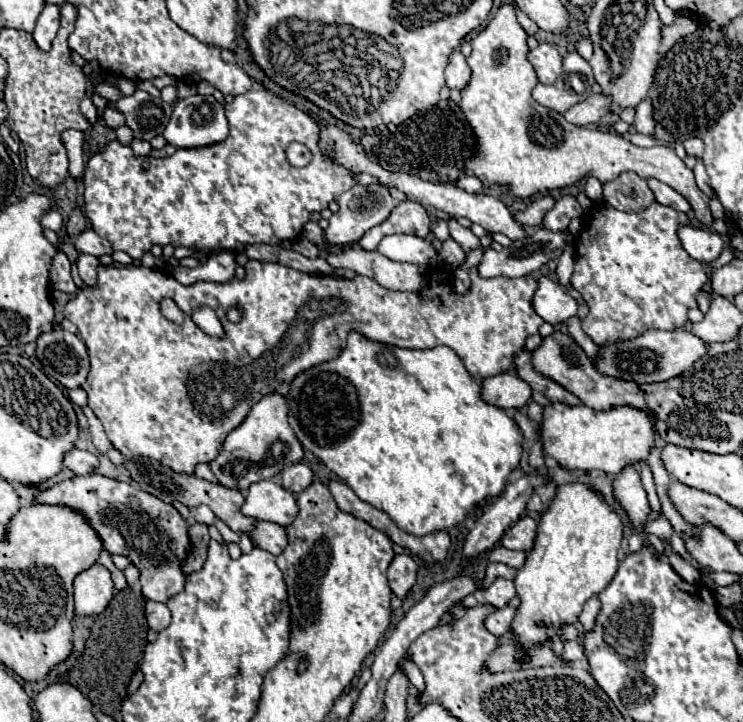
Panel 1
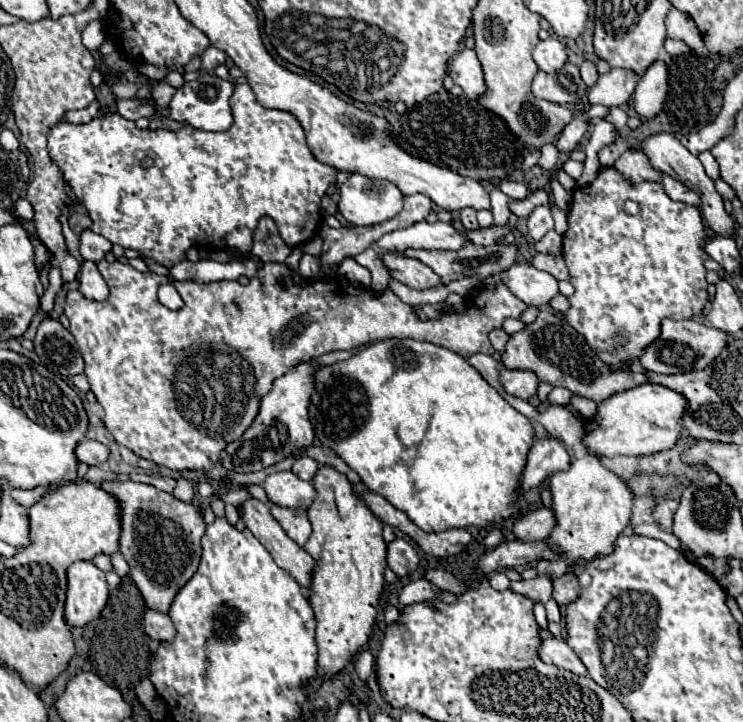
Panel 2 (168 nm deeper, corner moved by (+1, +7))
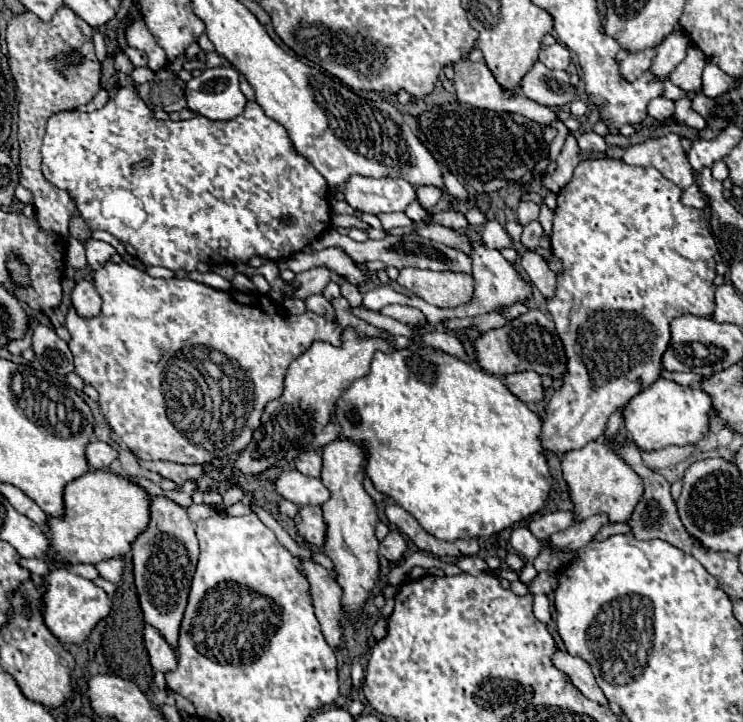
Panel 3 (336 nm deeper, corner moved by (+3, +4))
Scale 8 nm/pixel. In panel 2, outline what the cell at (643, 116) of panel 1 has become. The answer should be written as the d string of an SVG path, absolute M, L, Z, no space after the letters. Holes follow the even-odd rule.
M654 61L640 77L634 91L634 107L636 111L650 119L658 115L662 109L662 101L668 95L668 65L664 61Z

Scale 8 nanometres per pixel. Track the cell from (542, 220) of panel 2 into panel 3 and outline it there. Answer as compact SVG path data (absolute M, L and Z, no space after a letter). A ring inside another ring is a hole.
M530 222L524 226L524 232L522 232L522 244L528 248L528 250L536 250L540 238L543 236L543 228L540 226L540 222Z

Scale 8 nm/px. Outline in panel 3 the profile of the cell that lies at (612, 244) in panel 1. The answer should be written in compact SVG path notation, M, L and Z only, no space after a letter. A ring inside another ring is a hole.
M596 158L596 160L584 160L576 166L574 178L558 192L558 208L554 212L554 230L552 230L552 252L562 260L564 264L564 274L558 276L558 286L556 286L556 296L546 300L550 316L556 324L556 332L560 334L566 350L568 350L568 378L562 380L562 388L552 394L548 406L546 406L546 418L542 424L542 434L540 442L546 454L556 454L562 456L570 450L580 450L588 442L600 438L606 430L606 422L610 414L616 410L622 410L632 396L638 392L646 390L654 380L660 378L662 366L660 358L670 342L670 320L682 314L698 314L698 316L710 316L714 310L714 278L716 278L716 242L710 234L706 214L704 210L698 208L688 208L680 202L682 190L666 180L656 168L640 168L640 166L628 166L622 160L612 160L612 158Z

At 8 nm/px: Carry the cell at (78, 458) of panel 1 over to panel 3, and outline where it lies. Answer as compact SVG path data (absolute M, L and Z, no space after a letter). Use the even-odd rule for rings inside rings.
M92 440L86 448L86 458L88 458L88 464L92 470L100 470L100 468L110 466L118 458L118 452L106 442Z

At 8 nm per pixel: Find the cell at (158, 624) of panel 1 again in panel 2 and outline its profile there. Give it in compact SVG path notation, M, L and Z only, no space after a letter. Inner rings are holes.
M148 609L146 615L144 615L144 631L150 639L158 641L158 643L164 643L164 641L172 641L176 631L174 631L174 623L168 615L164 613L158 613L158 611L152 611Z

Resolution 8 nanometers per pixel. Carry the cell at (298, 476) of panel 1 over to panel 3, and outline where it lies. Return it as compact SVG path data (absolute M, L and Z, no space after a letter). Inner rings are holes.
M308 450L308 452L300 452L294 460L294 468L306 476L314 476L318 478L320 476L320 470L322 470L322 458L316 450Z

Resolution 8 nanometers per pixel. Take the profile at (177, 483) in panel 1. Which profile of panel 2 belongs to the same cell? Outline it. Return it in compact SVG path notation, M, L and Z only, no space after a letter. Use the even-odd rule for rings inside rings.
M248 499L242 503L240 513L244 515L246 527L254 533L254 537L270 551L274 561L288 571L296 583L304 589L310 587L310 579L314 575L314 559L308 555L298 543L294 543L280 523L270 515L270 509L258 501Z

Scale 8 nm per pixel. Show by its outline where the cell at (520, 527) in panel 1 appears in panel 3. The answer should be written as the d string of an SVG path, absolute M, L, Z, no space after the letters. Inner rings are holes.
M550 512L550 514L542 514L542 516L536 516L534 520L530 520L528 522L528 530L538 540L546 540L550 534L566 530L572 524L574 522L572 522L572 514L570 512Z

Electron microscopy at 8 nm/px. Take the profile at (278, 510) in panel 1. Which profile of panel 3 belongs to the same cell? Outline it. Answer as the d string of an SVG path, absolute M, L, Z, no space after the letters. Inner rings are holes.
M286 470L276 478L276 492L290 500L296 506L320 506L324 504L330 494L318 478L310 478L300 474L298 470Z

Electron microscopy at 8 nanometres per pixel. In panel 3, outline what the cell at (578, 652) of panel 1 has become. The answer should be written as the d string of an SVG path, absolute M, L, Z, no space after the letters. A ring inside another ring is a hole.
M544 594L534 596L534 616L544 624L550 622L550 602Z

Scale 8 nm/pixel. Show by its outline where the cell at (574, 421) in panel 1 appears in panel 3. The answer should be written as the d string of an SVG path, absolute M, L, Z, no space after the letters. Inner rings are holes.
M658 378L652 386L636 394L624 408L624 428L628 438L640 450L660 450L666 446L686 446L698 442L708 430L708 418L712 410L712 398L700 388L680 386L670 380Z

